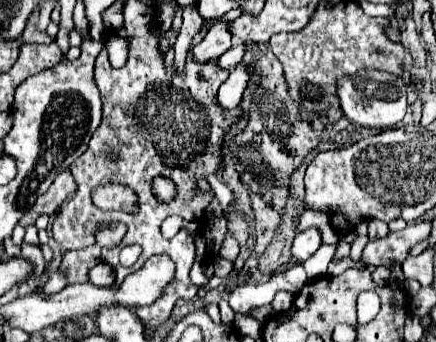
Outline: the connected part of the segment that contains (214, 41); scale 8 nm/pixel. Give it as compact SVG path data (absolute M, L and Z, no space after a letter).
M219 22L205 34L205 38L199 44L195 44L191 48L191 56L197 64L207 64L207 62L219 58L231 46L233 46L233 42L231 42L231 34L227 30L227 22Z

